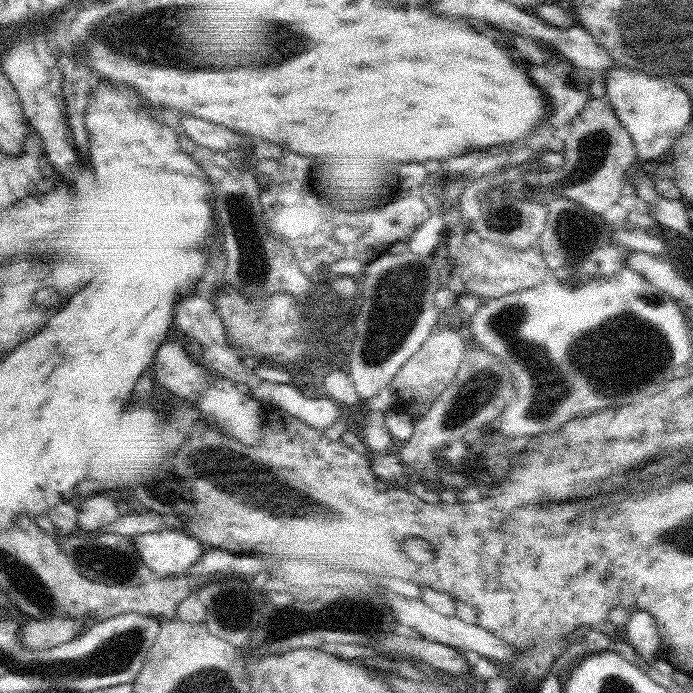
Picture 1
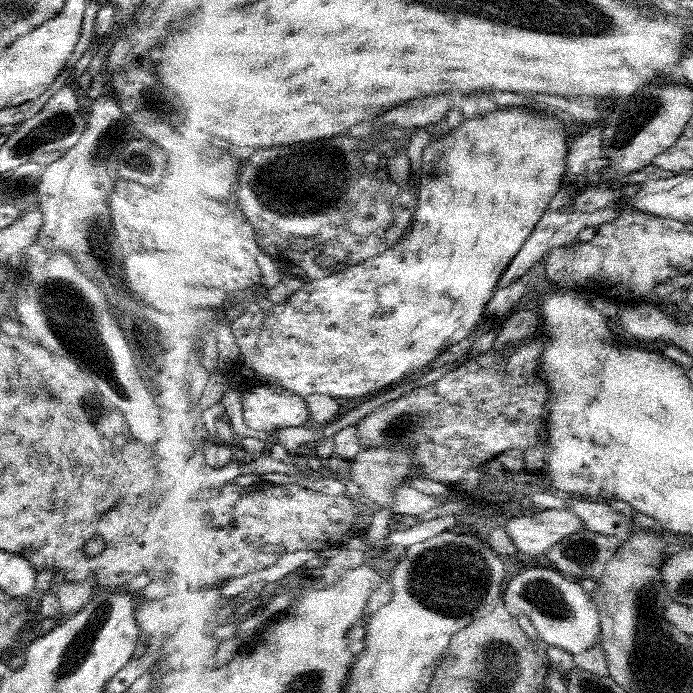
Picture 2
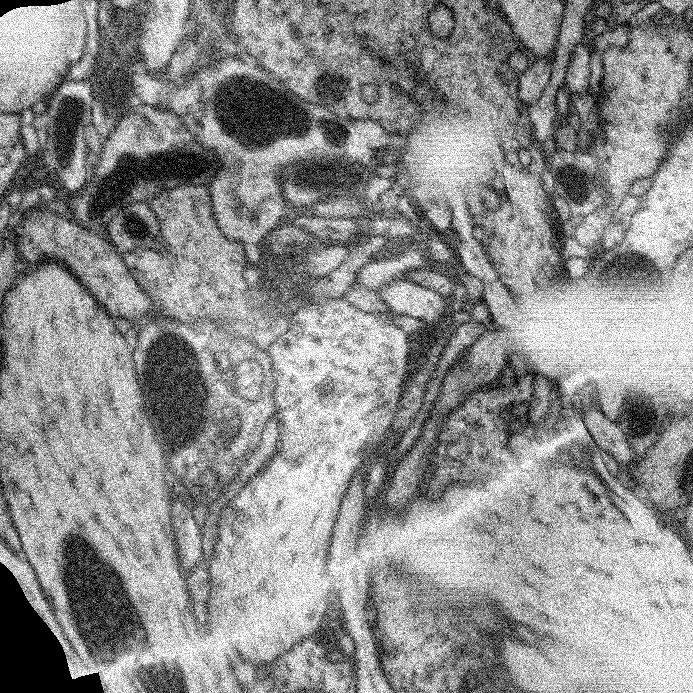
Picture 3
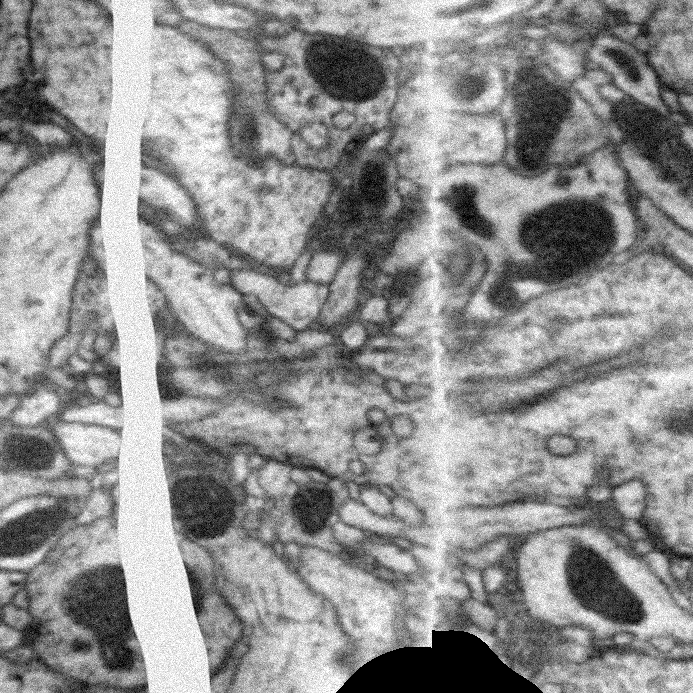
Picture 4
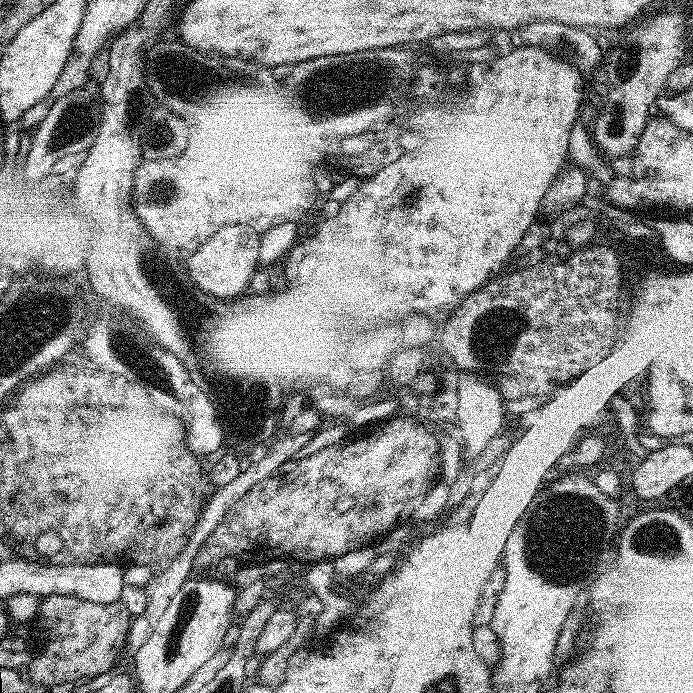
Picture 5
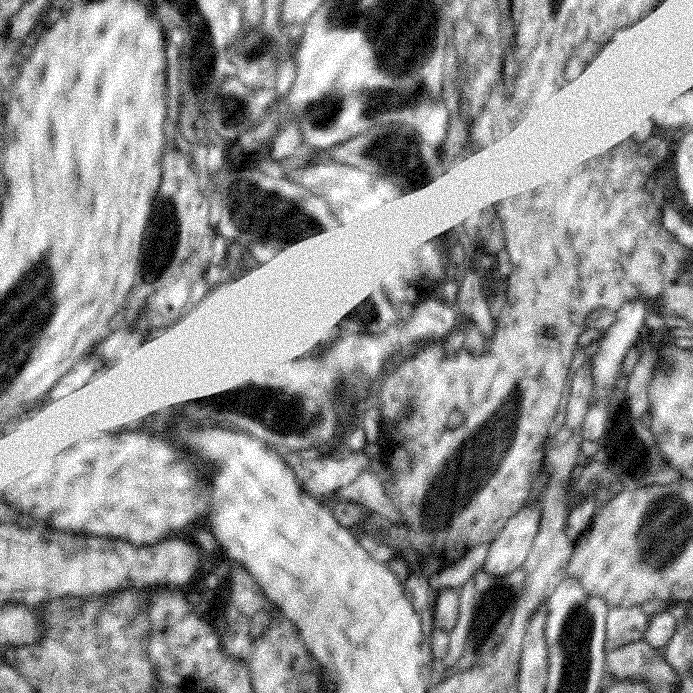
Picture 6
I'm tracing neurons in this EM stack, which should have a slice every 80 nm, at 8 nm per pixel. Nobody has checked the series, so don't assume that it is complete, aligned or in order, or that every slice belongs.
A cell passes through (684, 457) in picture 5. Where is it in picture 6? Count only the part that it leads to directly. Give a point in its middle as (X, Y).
(510, 548)

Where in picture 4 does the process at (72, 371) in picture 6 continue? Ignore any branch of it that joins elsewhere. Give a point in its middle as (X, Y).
(203, 10)

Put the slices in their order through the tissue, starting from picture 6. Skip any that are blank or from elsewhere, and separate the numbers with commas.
6, 1, 4, 3, 2, 5

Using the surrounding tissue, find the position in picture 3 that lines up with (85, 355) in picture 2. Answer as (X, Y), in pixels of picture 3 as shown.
(291, 105)

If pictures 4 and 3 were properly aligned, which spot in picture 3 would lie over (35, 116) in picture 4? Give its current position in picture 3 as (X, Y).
(343, 613)

